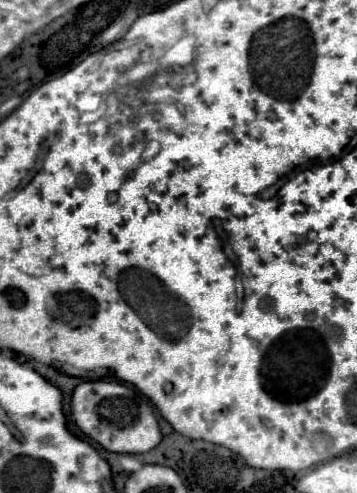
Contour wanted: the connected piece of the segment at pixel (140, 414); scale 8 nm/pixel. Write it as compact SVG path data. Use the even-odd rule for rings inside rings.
M85 381L73 391L73 417L79 429L113 453L147 453L161 443L159 421L147 403L131 385L117 381Z

